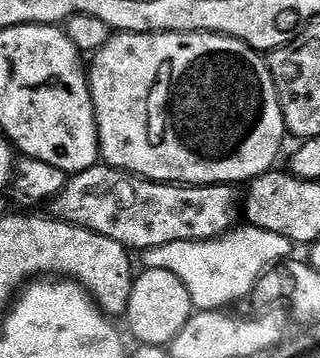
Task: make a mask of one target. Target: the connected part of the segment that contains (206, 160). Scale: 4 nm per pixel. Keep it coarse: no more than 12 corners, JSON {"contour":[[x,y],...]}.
{"contour":[[115,33],[88,66],[105,165],[249,184],[288,138],[267,59]]}

